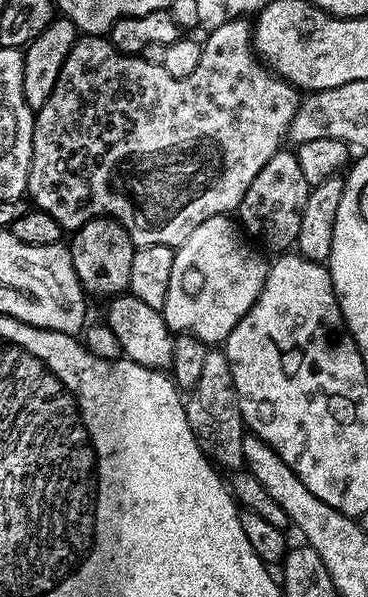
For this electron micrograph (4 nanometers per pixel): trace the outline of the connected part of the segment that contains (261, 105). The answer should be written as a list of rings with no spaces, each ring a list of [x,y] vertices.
[[[246,19],[225,22],[225,26],[210,29],[208,36],[211,37],[202,41],[201,62],[197,62],[197,70],[193,70],[189,78],[178,80],[173,78],[173,74],[169,74],[169,70],[143,60],[139,54],[119,52],[111,44],[110,39],[103,36],[80,35],[73,50],[69,50],[69,58],[65,58],[65,66],[61,66],[61,74],[57,78],[57,86],[53,86],[53,94],[49,94],[49,102],[45,102],[45,106],[41,106],[35,112],[33,158],[26,191],[26,195],[31,196],[30,203],[45,214],[57,218],[57,222],[64,230],[77,230],[99,216],[109,216],[127,231],[131,243],[140,248],[164,244],[176,249],[185,243],[189,234],[193,234],[193,230],[197,230],[197,226],[201,226],[201,222],[214,216],[234,213],[245,198],[253,178],[281,148],[279,140],[288,139],[287,131],[293,122],[293,114],[297,114],[299,109],[301,92],[275,75],[257,58],[253,28]]]

